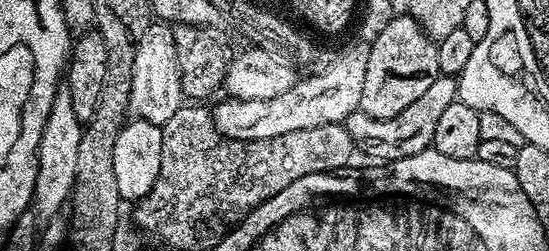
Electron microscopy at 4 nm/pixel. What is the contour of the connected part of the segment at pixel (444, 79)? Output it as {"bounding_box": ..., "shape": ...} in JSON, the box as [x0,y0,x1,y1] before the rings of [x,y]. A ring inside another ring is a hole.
{"bounding_box":[345,75,458,162],"shape":[[[439,75],[428,90],[424,90],[421,98],[416,98],[412,106],[400,110],[396,118],[387,120],[377,120],[360,110],[353,112],[347,120],[345,126],[348,134],[352,134],[354,147],[359,153],[371,156],[374,162],[389,162],[392,160],[403,160],[412,154],[420,154],[431,147],[436,134],[436,125],[440,123],[440,118],[444,115],[444,109],[452,106],[458,100],[458,81],[455,77]]]}

